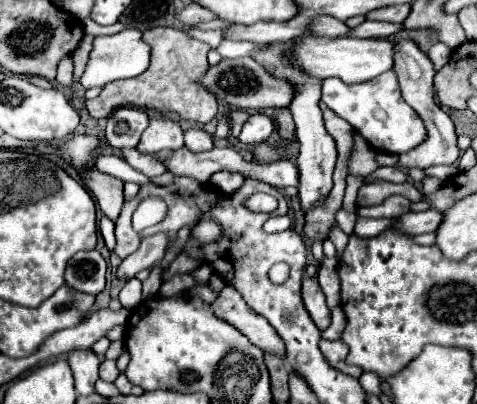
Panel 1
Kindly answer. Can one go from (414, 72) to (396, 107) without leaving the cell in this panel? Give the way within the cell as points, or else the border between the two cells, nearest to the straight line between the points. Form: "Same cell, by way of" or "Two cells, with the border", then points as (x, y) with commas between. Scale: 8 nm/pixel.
Two cells, with the border (393, 71), (398, 77), (403, 99), (418, 112), (426, 127), (424, 143), (399, 155)

